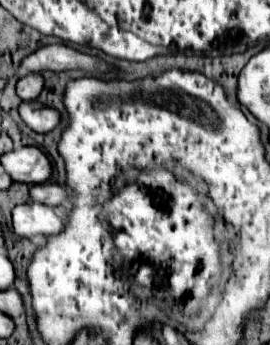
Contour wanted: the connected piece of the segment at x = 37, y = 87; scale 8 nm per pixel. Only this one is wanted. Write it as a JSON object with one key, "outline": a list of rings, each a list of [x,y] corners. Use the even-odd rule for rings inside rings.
{"outline":[[[40,73],[24,75],[18,79],[18,85],[16,85],[16,91],[24,101],[34,101],[42,89],[44,89],[44,77]]]}

